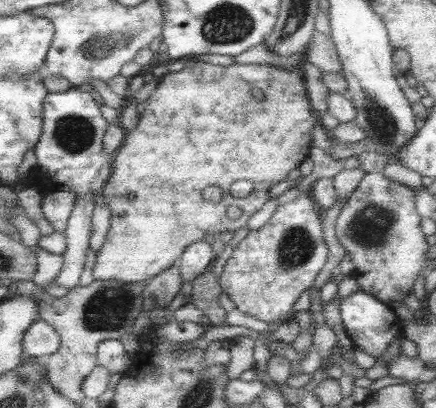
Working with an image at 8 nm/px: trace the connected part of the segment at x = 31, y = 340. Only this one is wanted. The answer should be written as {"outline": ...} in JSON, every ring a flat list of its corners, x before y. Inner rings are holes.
{"outline":[[38,320,26,330,22,340,22,357,41,359,44,356,52,355,61,344,58,332,45,321]]}

